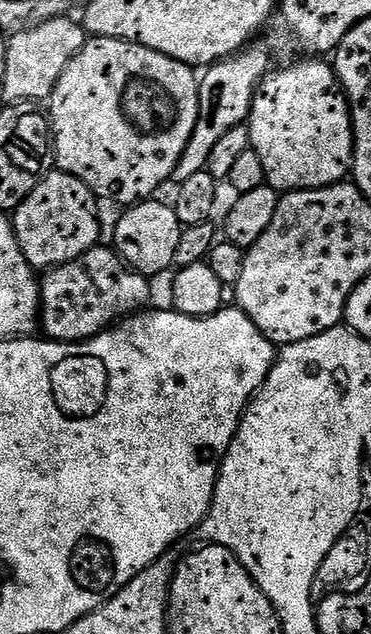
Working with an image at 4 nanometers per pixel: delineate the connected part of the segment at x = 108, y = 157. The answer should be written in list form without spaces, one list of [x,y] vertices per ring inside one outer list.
[[[92,37],[85,40],[82,51],[78,51],[78,55],[74,55],[74,59],[70,59],[66,71],[62,71],[62,79],[58,79],[56,90],[50,98],[51,105],[50,136],[54,142],[54,161],[59,172],[69,173],[82,179],[82,183],[86,183],[86,187],[90,187],[97,198],[116,197],[120,207],[131,207],[139,202],[149,200],[155,194],[152,192],[164,180],[167,182],[171,178],[178,159],[182,157],[182,151],[186,151],[186,147],[194,135],[194,127],[198,123],[200,114],[200,82],[197,70],[193,66],[170,59],[150,47],[142,47],[135,45],[132,41],[123,41],[113,37]]]

